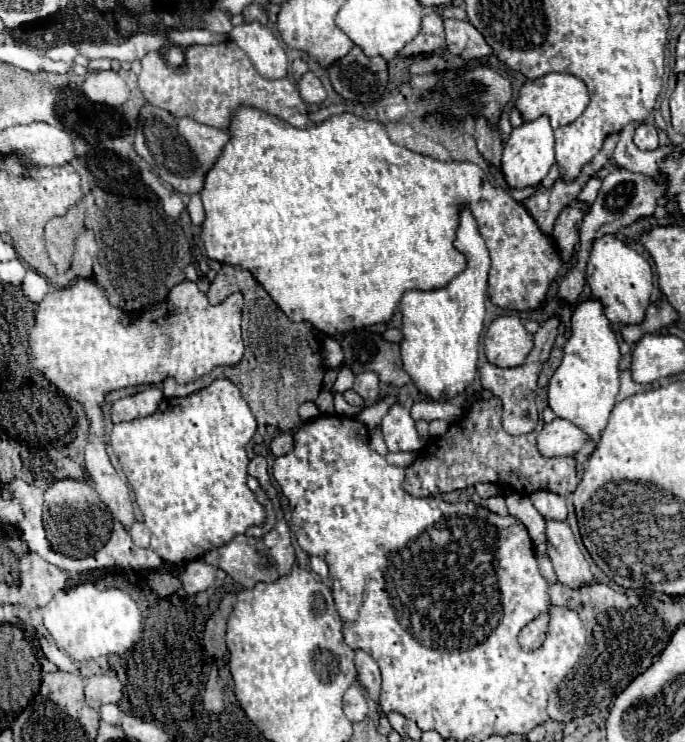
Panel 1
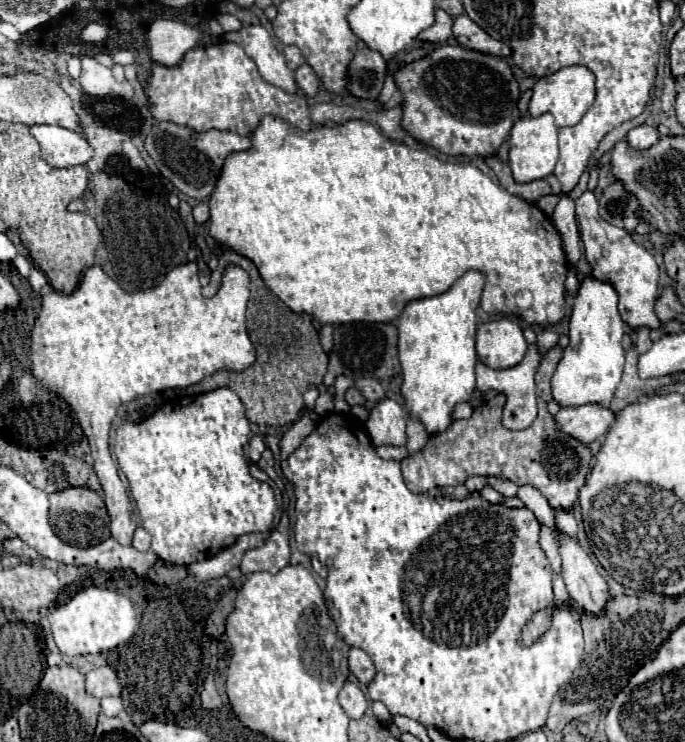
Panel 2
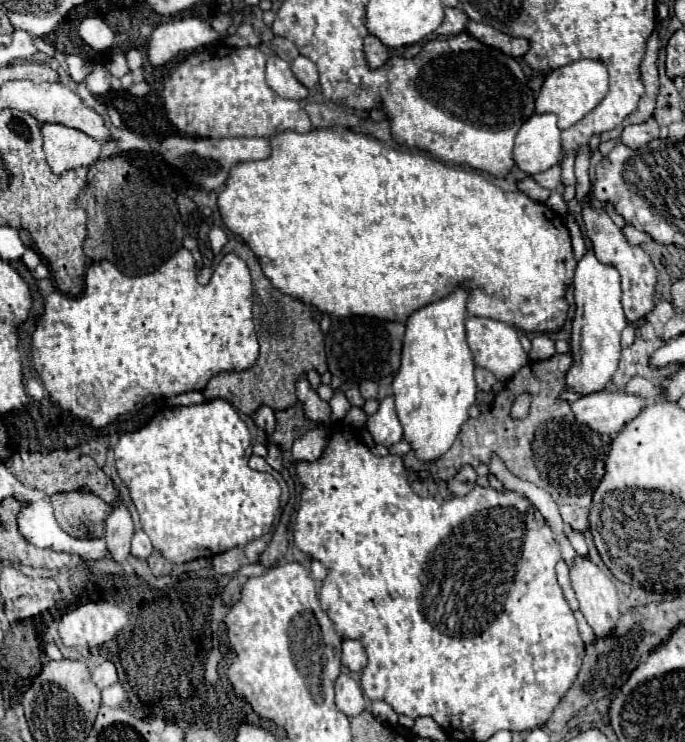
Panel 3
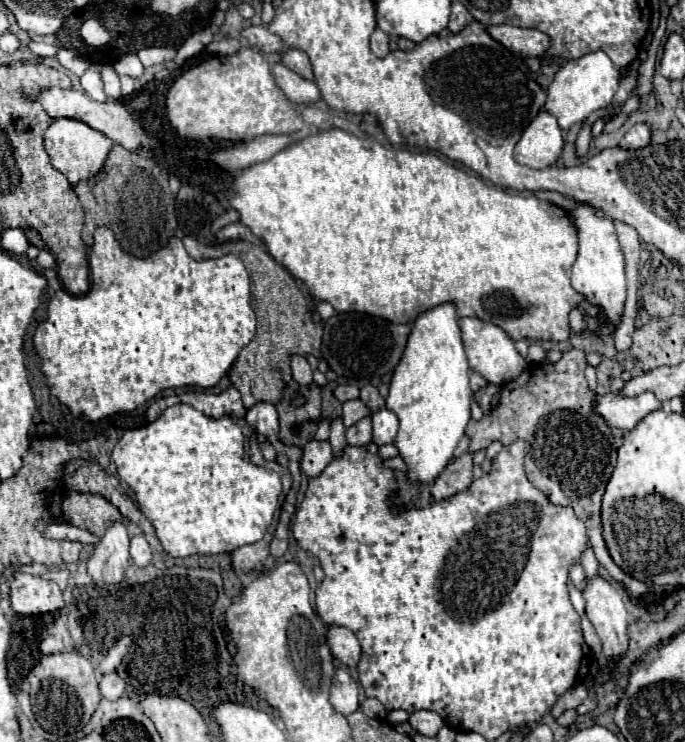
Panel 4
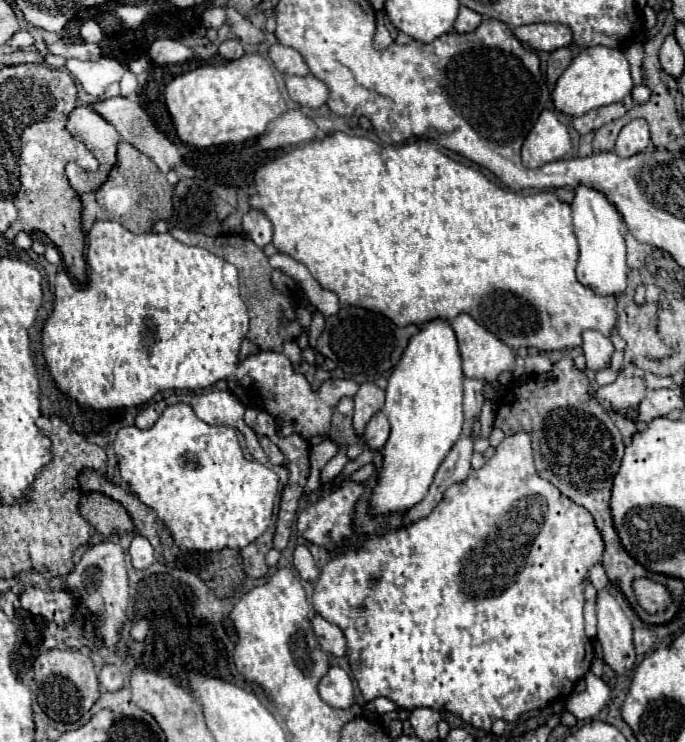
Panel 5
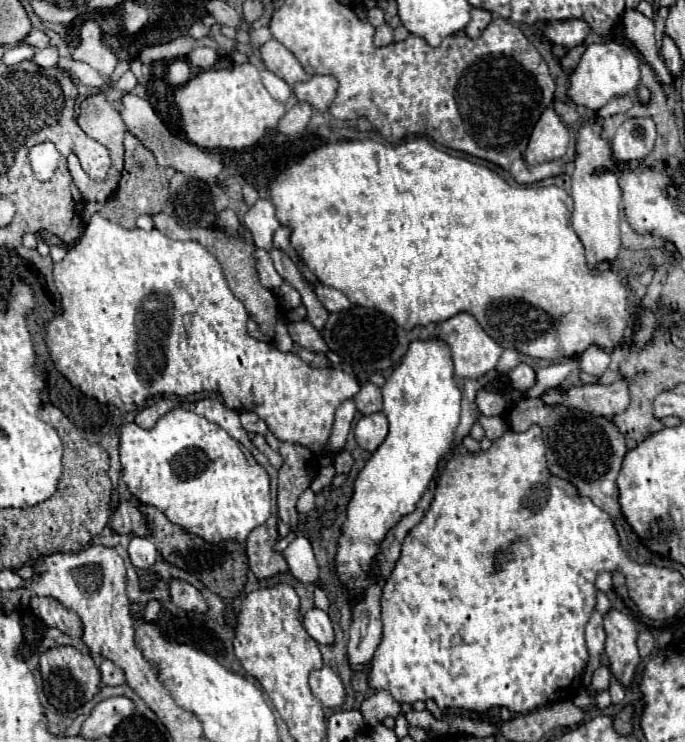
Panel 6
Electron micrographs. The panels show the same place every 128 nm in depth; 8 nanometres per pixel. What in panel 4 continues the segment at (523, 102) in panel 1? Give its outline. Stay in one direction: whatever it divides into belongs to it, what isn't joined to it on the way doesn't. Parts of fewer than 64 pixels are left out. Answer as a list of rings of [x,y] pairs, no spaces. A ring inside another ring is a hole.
[[[596,50],[576,60],[568,60],[556,72],[552,84],[548,86],[548,100],[544,108],[556,116],[562,130],[568,130],[572,124],[586,120],[592,112],[606,108],[612,102],[620,86],[620,76],[622,76],[620,70],[612,64],[604,50]]]

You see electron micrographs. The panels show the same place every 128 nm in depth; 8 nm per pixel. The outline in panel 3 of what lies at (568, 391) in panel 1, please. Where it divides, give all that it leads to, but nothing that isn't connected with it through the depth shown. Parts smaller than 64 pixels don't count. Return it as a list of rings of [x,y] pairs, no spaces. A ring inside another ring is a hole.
[[[590,246],[586,248],[586,254],[576,266],[574,298],[576,298],[576,316],[572,320],[572,342],[570,342],[574,364],[566,374],[566,384],[572,392],[590,394],[604,390],[612,382],[612,376],[620,362],[620,332],[626,326],[626,316],[620,302],[622,298],[620,274],[614,264],[598,262]]]

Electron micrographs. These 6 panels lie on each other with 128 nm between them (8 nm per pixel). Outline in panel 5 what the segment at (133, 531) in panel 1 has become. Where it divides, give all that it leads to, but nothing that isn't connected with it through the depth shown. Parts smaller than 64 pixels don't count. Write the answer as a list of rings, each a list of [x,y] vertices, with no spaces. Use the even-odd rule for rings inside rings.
[[[134,536],[128,552],[130,552],[130,558],[132,558],[132,566],[138,568],[138,570],[148,568],[154,562],[152,544],[144,536]]]

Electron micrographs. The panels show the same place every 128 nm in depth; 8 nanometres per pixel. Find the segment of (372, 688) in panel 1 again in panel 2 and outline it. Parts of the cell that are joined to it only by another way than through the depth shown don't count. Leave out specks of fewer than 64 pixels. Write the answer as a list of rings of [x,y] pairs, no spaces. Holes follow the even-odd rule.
[[[350,648],[348,664],[350,664],[350,672],[352,672],[352,674],[358,678],[358,682],[362,682],[362,684],[368,684],[368,682],[374,678],[374,674],[376,674],[370,656],[368,656],[362,648]],[[374,702],[372,704],[372,710],[374,710],[374,716],[382,722],[382,724],[392,724],[392,714],[388,712],[388,708],[382,704],[382,702]]]

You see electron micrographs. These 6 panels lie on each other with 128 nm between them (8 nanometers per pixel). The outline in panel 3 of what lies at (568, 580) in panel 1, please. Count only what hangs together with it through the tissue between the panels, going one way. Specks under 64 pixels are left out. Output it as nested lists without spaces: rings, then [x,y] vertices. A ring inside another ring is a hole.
[[[576,556],[570,580],[580,602],[580,612],[598,638],[612,636],[620,616],[620,600],[614,582],[588,558]]]

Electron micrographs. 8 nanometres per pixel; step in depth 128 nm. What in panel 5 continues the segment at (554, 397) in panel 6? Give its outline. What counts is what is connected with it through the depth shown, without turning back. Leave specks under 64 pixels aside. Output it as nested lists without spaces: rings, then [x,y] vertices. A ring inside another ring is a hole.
[[[618,374],[612,384],[600,386],[596,392],[592,392],[592,398],[596,398],[600,404],[608,402],[614,412],[628,412],[642,402],[644,390],[646,386],[642,378],[624,378]]]

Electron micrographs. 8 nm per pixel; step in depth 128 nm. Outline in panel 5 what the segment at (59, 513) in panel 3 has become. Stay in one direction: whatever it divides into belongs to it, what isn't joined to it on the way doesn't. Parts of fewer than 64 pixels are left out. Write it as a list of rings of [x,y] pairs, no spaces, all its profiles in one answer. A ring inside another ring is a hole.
[[[90,492],[84,496],[80,502],[80,512],[96,528],[96,532],[106,538],[112,534],[134,532],[134,522],[124,506],[100,492]]]

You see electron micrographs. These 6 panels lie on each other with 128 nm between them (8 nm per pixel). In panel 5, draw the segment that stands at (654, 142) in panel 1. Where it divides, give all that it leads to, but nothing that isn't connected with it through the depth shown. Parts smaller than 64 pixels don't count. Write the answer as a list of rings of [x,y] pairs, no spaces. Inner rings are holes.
[[[630,120],[618,134],[614,152],[618,156],[634,156],[642,150],[646,150],[646,146],[650,144],[650,128],[646,120]]]

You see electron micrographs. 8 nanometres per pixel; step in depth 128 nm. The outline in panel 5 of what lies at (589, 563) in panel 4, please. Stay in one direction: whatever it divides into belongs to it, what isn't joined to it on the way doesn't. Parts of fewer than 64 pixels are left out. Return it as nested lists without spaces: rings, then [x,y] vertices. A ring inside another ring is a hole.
[[[596,564],[592,570],[590,570],[590,582],[594,584],[596,590],[602,590],[608,586],[608,576],[604,572],[604,568],[600,564]]]

